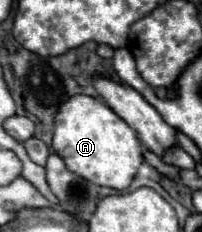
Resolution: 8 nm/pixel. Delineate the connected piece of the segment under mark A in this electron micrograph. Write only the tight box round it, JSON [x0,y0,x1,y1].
[53,94,143,190]

